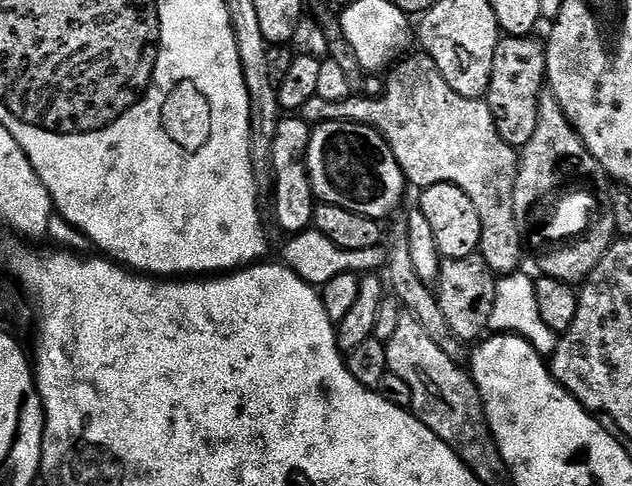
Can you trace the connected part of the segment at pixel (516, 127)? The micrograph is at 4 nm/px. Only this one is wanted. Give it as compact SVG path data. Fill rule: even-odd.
M509 35L503 36L499 40L498 46L496 47L496 55L494 56L494 66L492 67L492 79L490 80L490 88L484 98L487 105L490 106L490 110L494 112L494 116L498 123L498 136L511 147L524 147L532 139L532 135L536 135L536 127L538 126L538 101L542 97L544 92L544 86L547 84L546 79L546 47L545 44L540 40L537 41L537 36L527 35L524 37L512 37Z

